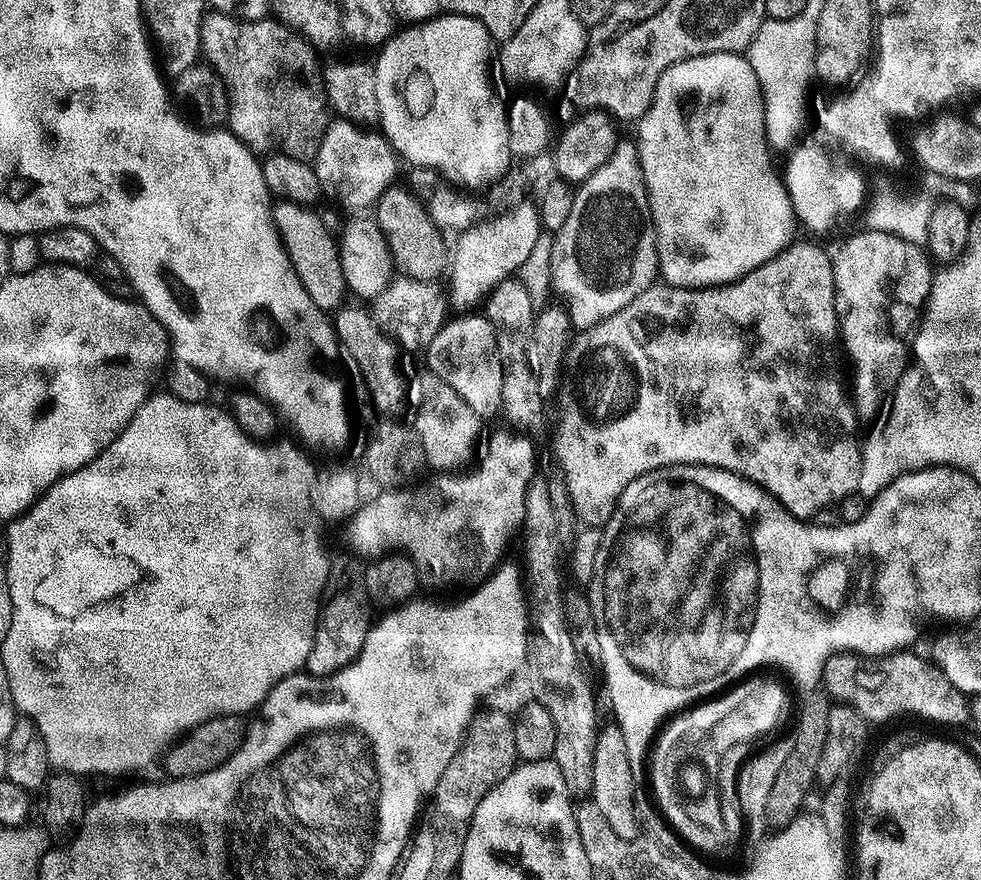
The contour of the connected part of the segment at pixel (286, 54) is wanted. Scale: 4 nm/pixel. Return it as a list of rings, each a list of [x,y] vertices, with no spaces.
[[[209,11],[203,17],[200,26],[200,50],[203,59],[209,68],[216,74],[216,79],[224,86],[224,92],[228,95],[228,118],[227,127],[233,136],[240,139],[245,149],[252,154],[283,154],[290,158],[298,158],[299,160],[311,161],[315,157],[318,146],[322,142],[322,138],[326,134],[330,123],[330,105],[328,103],[328,95],[324,93],[324,78],[322,75],[322,64],[316,61],[318,56],[317,49],[313,48],[299,32],[292,31],[287,24],[280,23],[275,18],[265,18],[262,20],[238,20],[235,16],[227,16],[221,12]]]

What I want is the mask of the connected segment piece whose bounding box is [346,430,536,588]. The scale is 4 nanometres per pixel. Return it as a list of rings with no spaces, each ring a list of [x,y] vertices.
[[[511,431],[496,432],[488,440],[488,449],[484,452],[484,461],[480,464],[480,472],[468,472],[465,476],[456,476],[460,474],[436,474],[433,480],[425,479],[417,492],[408,492],[412,490],[380,490],[377,491],[377,496],[373,500],[365,499],[361,503],[360,507],[352,513],[350,519],[347,521],[348,526],[348,540],[352,543],[352,548],[360,556],[368,556],[367,558],[380,558],[385,554],[395,553],[398,548],[404,548],[402,550],[403,555],[407,559],[412,561],[413,567],[416,568],[417,577],[421,581],[424,580],[428,584],[433,584],[436,588],[444,588],[447,584],[472,584],[468,586],[476,586],[481,582],[488,579],[489,575],[496,571],[498,565],[505,559],[504,547],[508,544],[508,539],[512,535],[517,535],[518,529],[521,527],[521,521],[524,518],[524,495],[527,494],[528,483],[530,483],[534,477],[534,471],[536,466],[536,458],[532,450],[533,442],[527,437],[513,434]]]

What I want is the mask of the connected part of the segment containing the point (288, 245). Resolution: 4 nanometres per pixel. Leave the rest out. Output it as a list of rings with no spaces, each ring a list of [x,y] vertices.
[[[280,202],[272,209],[272,219],[276,221],[280,241],[288,252],[292,269],[298,274],[302,286],[306,286],[306,294],[310,294],[310,298],[314,298],[320,308],[339,309],[345,303],[344,296],[346,297],[340,250],[337,237],[328,233],[323,218],[311,207]]]

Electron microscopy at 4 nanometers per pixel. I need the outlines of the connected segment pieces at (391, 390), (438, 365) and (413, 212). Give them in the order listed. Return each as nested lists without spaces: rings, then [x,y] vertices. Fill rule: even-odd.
[[[344,306],[335,313],[334,327],[339,343],[348,350],[348,356],[356,363],[364,384],[368,387],[368,396],[372,404],[381,412],[384,418],[400,418],[404,407],[410,400],[410,384],[404,381],[400,373],[401,349],[395,340],[389,338],[375,323],[367,311],[360,308],[348,308]]]
[[[476,314],[459,315],[458,320],[449,319],[440,327],[426,349],[427,367],[442,378],[442,382],[446,382],[446,386],[450,386],[450,390],[454,390],[454,394],[458,394],[458,398],[474,410],[474,414],[481,418],[499,417],[502,408],[502,366],[494,326],[484,314],[472,315]]]
[[[404,186],[387,188],[374,205],[374,219],[386,238],[395,271],[399,275],[433,282],[439,281],[440,275],[445,275],[450,264],[449,241],[448,244],[444,241],[447,240],[445,233],[438,226],[434,226],[430,214],[414,192]]]

